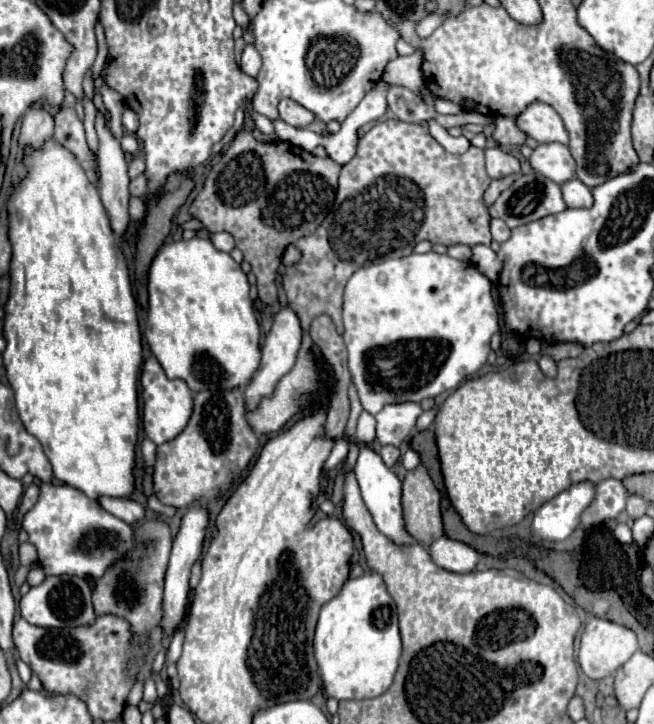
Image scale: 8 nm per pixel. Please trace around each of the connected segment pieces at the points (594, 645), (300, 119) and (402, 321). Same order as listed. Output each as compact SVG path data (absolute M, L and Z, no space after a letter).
M590 618L588 624L584 626L582 638L580 638L580 650L578 650L578 664L582 668L582 672L594 680L606 678L610 674L614 674L622 664L626 664L630 660L630 656L638 650L638 640L634 630L620 626L616 622L610 620L602 620L602 618Z
M290 98L280 100L278 110L280 110L280 118L284 122L288 122L290 126L296 126L296 128L306 128L310 122L316 120L316 116L312 116L312 112L308 112L304 106L296 104Z
M412 252L410 256L392 258L392 260L384 260L380 264L364 266L350 276L350 280L344 288L344 342L348 348L348 370L352 374L352 382L356 386L362 408L366 412L370 412L372 416L376 412L380 412L380 408L384 408L384 404L422 402L424 398L436 398L438 394L456 388L464 378L478 372L486 364L488 354L490 354L490 338L498 330L500 330L500 320L498 320L498 310L496 310L496 304L492 298L490 280L482 272L478 272L478 268L472 262L460 262L460 260L450 258L448 254L436 254L436 252L416 254L416 252Z

